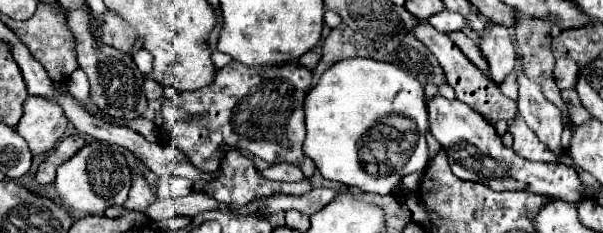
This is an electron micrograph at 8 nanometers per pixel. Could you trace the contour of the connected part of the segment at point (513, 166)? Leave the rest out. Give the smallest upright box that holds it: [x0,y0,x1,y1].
[427,95,585,205]

